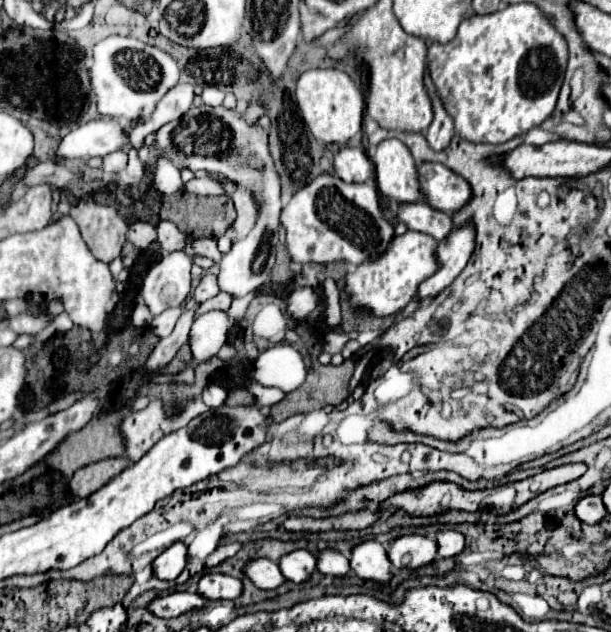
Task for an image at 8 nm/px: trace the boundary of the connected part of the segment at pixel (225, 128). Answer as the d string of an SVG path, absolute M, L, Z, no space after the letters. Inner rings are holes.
M191 107L179 121L171 121L157 131L155 151L173 161L177 169L189 167L191 171L205 169L207 173L225 175L237 187L247 187L255 193L259 203L259 219L253 231L237 241L233 249L219 261L219 289L229 293L233 299L245 297L247 293L257 291L269 281L269 273L275 265L275 245L277 245L277 227L281 213L279 199L279 177L273 169L269 145L265 145L265 135L259 125L247 127L233 111L225 107ZM237 121L241 121L241 133L237 131Z

